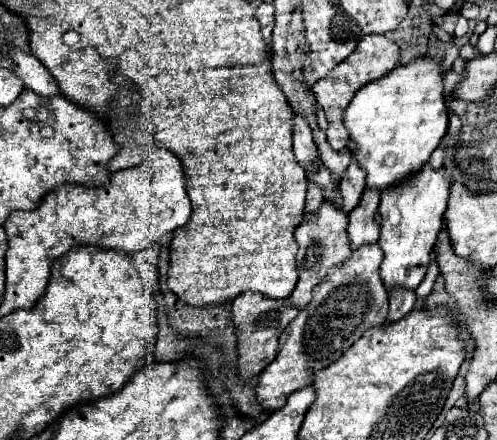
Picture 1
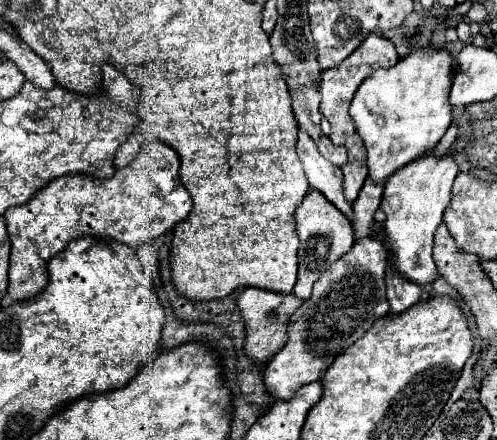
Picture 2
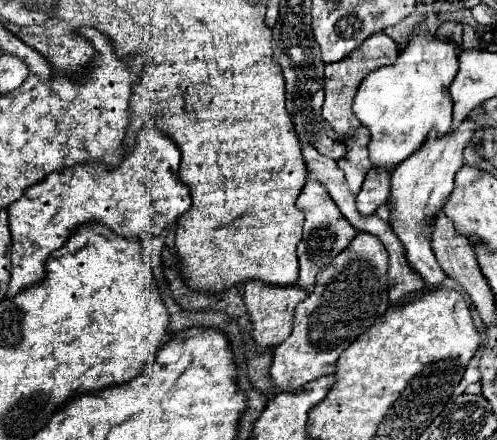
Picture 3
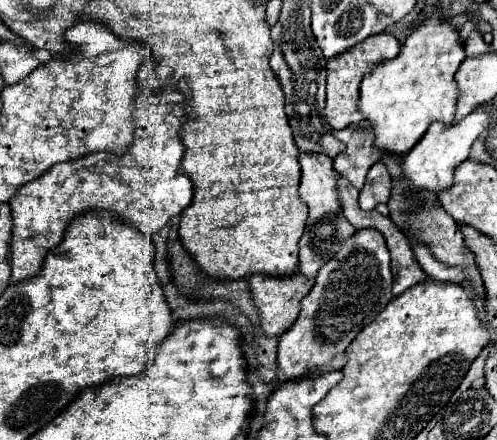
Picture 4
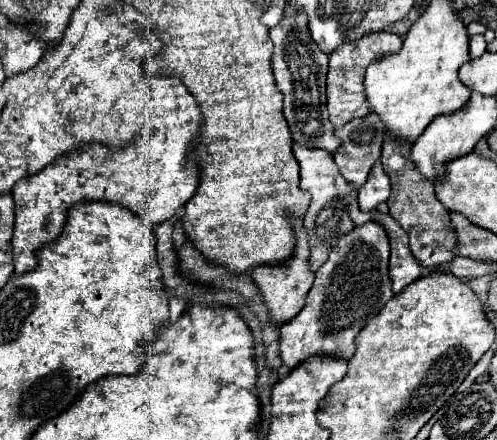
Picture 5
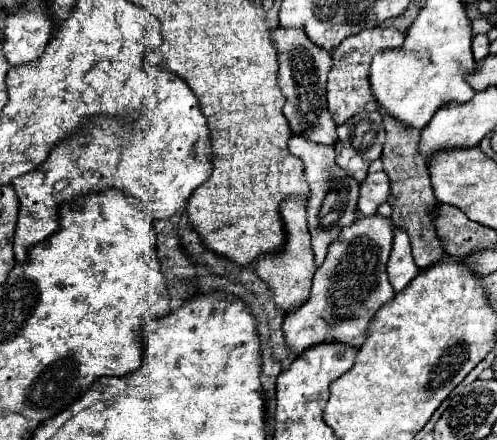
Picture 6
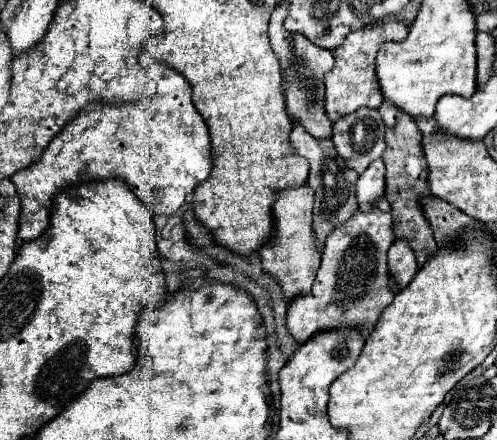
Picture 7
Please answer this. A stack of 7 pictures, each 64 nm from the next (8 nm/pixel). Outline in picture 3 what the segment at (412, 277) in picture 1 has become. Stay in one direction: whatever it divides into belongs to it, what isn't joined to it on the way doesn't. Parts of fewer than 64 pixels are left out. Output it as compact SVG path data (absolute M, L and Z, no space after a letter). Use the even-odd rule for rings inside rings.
M462 122L460 128L452 134L428 136L428 144L424 144L418 152L414 152L408 160L396 166L396 170L390 174L390 198L386 202L390 210L390 226L392 232L398 236L398 240L404 246L404 254L408 260L408 266L420 274L424 282L430 286L440 284L446 274L438 266L431 248L431 233L438 214L442 212L444 204L448 202L448 196L454 188L454 176L464 166L462 164L462 150L470 142L472 134L478 130L474 122Z

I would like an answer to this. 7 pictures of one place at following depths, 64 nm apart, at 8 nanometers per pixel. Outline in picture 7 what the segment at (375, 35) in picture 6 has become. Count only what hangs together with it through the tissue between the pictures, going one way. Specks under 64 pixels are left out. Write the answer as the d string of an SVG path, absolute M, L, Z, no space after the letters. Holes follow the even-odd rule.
M386 22L372 24L368 28L360 28L350 32L342 46L338 46L334 54L334 68L326 74L326 112L332 122L356 112L362 106L378 108L382 104L382 94L374 76L374 58L384 42L400 42L408 36L408 28L402 22Z

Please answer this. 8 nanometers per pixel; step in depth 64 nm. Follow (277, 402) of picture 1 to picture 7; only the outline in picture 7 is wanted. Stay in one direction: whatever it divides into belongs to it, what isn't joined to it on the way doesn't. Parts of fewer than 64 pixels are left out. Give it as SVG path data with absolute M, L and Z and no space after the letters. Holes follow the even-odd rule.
M378 208L370 212L356 212L348 222L334 228L334 232L326 238L326 248L322 254L322 264L318 268L312 292L308 296L294 298L288 306L286 314L286 328L292 334L292 338L302 346L312 336L326 332L326 330L340 330L340 328L352 328L368 336L374 328L374 324L380 318L380 312L394 300L394 292L390 290L390 274L386 268L386 254L388 248L394 244L394 228L392 228L392 216L390 212L380 212Z

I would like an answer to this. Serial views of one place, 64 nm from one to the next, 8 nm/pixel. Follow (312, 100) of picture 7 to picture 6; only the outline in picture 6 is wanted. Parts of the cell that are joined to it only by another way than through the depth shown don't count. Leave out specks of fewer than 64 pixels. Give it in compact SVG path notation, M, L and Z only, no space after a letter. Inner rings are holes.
M278 26L272 30L272 40L278 50L278 86L286 96L284 116L292 134L304 136L316 144L336 144L336 124L326 108L326 74L332 66L330 52L318 48L308 40L302 28Z

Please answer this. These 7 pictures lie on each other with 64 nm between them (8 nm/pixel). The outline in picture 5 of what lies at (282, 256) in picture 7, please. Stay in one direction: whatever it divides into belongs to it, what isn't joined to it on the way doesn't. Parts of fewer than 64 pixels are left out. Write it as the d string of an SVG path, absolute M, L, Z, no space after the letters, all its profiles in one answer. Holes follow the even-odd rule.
M296 226L296 232L298 232L298 244L296 244L294 256L288 260L288 264L280 264L280 266L274 266L274 268L256 266L252 270L252 280L258 284L262 300L268 308L270 322L272 322L272 326L278 326L278 328L282 324L286 324L288 318L296 316L302 310L304 298L314 284L314 274L308 270L308 254L310 252L308 252L308 242L306 242L306 230L302 226Z

